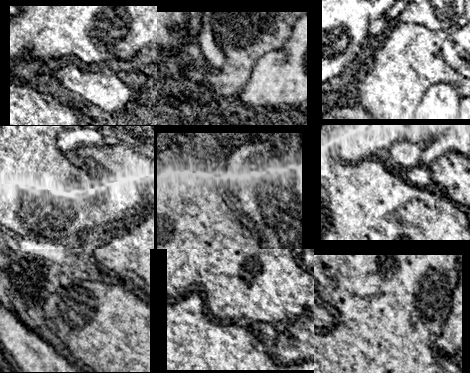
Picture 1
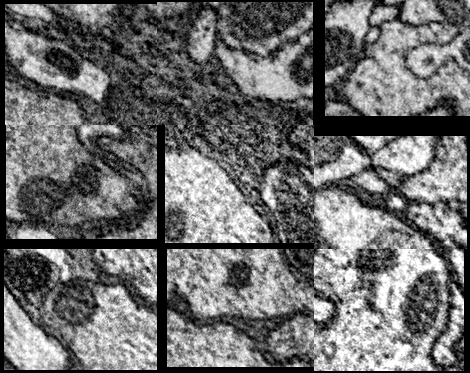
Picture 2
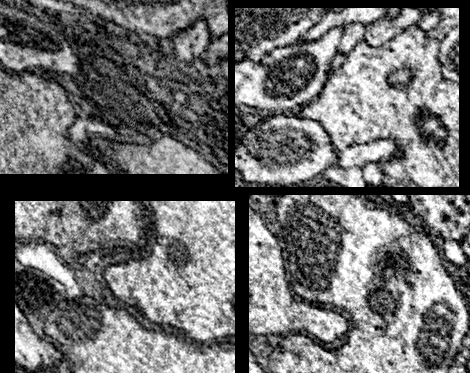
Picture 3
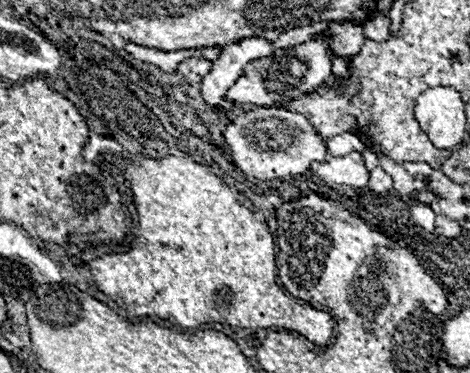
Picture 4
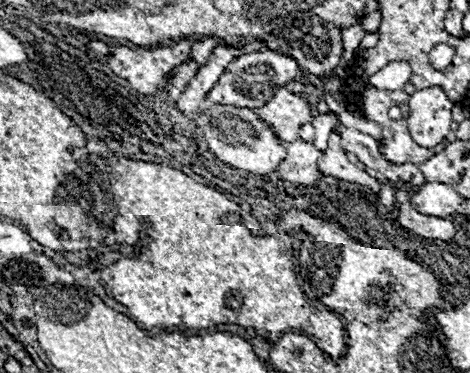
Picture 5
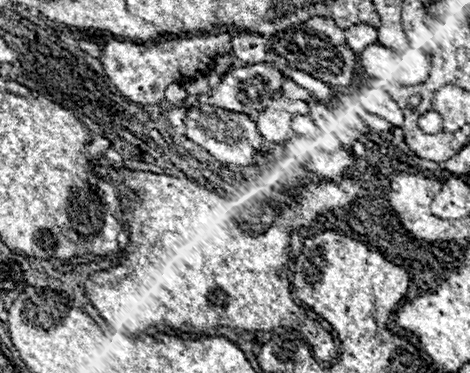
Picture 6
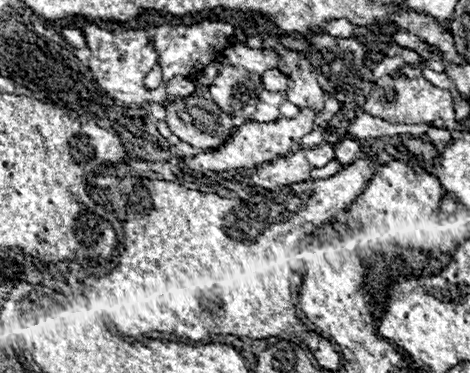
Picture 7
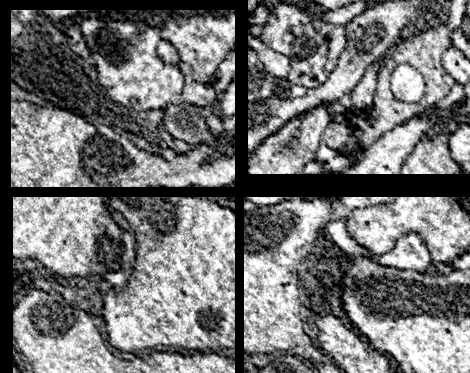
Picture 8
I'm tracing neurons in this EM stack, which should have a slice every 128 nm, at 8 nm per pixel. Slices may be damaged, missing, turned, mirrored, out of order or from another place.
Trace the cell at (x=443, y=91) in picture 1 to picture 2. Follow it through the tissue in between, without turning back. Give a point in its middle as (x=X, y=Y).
(x=413, y=154)

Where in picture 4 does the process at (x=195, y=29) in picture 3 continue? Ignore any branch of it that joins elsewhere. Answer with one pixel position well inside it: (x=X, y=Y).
(x=194, y=69)

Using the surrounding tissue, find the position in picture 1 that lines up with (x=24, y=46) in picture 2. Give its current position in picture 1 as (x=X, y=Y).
(x=21, y=48)

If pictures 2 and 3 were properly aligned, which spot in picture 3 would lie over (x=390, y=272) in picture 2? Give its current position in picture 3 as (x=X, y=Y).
(x=409, y=282)

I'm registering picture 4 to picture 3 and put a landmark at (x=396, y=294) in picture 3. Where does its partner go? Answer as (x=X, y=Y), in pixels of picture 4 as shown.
(x=383, y=286)

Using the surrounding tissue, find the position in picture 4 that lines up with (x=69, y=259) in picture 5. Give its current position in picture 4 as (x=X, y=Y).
(x=55, y=259)

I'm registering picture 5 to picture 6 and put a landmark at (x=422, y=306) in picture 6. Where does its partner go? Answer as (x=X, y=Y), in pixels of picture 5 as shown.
(x=431, y=311)

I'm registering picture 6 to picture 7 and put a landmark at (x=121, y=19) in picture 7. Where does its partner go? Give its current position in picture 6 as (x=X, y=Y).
(x=122, y=23)

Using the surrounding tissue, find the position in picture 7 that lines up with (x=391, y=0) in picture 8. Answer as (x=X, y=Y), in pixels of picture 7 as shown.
(x=372, y=13)

